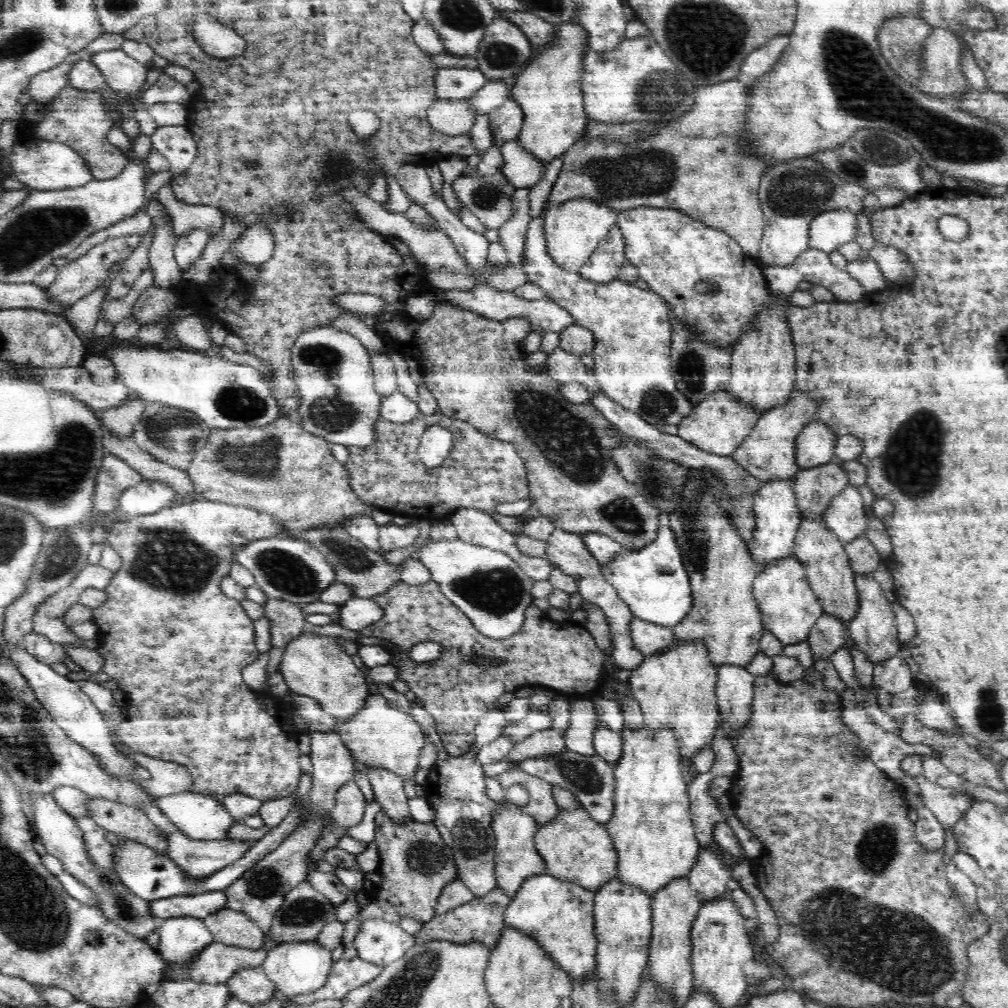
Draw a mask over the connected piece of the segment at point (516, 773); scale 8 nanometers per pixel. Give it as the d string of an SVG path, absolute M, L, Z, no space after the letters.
M519 766L495 777L505 789L514 786L514 784L521 784L526 789L529 797L524 806L524 813L532 815L534 821L538 822L538 826L541 827L543 824L554 820L559 808L554 801L551 784L524 772L524 769Z

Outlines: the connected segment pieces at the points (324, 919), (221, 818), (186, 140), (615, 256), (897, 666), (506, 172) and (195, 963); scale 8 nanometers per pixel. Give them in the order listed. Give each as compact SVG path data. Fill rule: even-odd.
M307 880L304 881L286 894L283 905L275 912L270 932L265 933L266 938L269 938L267 945L270 942L280 944L314 941L324 928L324 924L337 920L337 908L334 907L334 904L326 896L316 891Z
M202 793L168 794L156 803L182 834L194 840L228 839L226 832L234 823L222 802Z
M160 126L151 138L152 147L170 163L175 178L184 175L198 155L198 146L186 126Z
M614 225L579 270L579 274L590 281L606 284L618 279L617 274L626 262L622 231L618 225Z
M897 656L877 662L873 674L874 684L892 696L913 686L914 677L908 663Z
M517 139L503 144L502 152L504 165L500 172L516 189L531 188L542 180L547 166L525 152Z
M212 941L189 965L165 969L165 978L168 981L225 983L240 969L261 966L267 952L267 947L252 950Z

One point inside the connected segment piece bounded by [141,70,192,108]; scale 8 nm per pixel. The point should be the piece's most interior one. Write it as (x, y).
(165, 89)

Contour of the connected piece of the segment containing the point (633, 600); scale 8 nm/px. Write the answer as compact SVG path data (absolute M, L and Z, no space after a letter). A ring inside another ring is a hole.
M660 509L659 513L657 537L640 550L622 549L601 565L601 573L606 582L617 590L634 617L665 628L674 628L688 616L693 606L693 595L677 538L669 525L670 512Z

